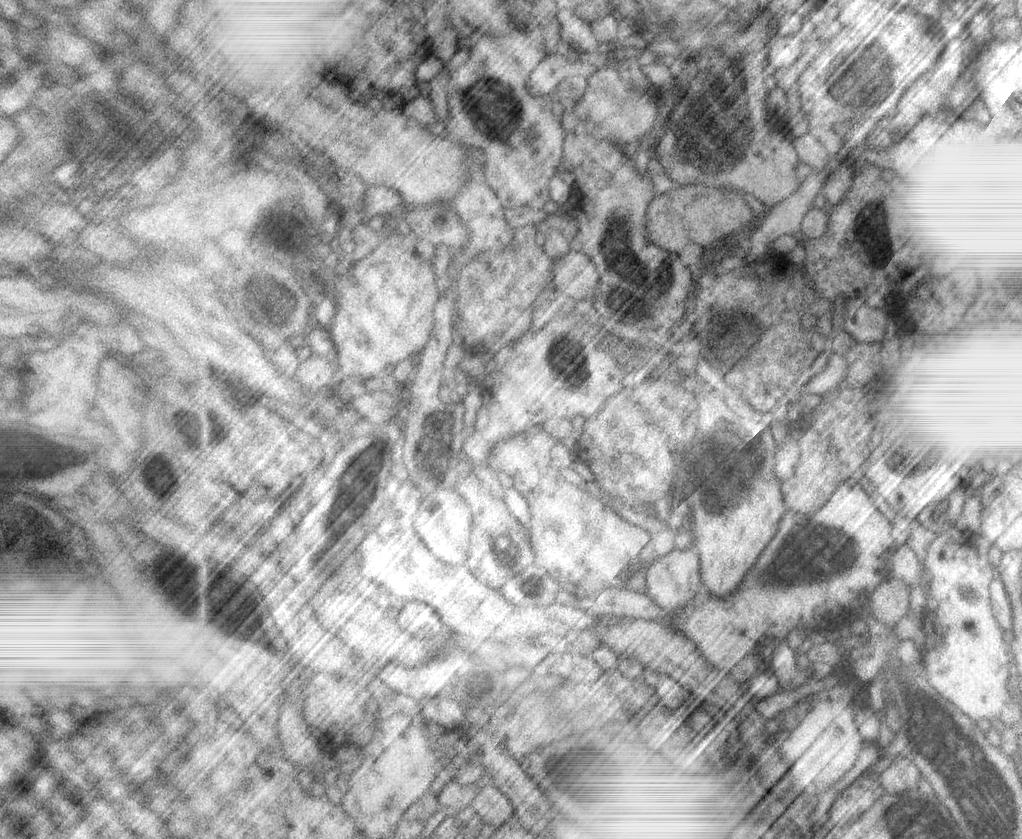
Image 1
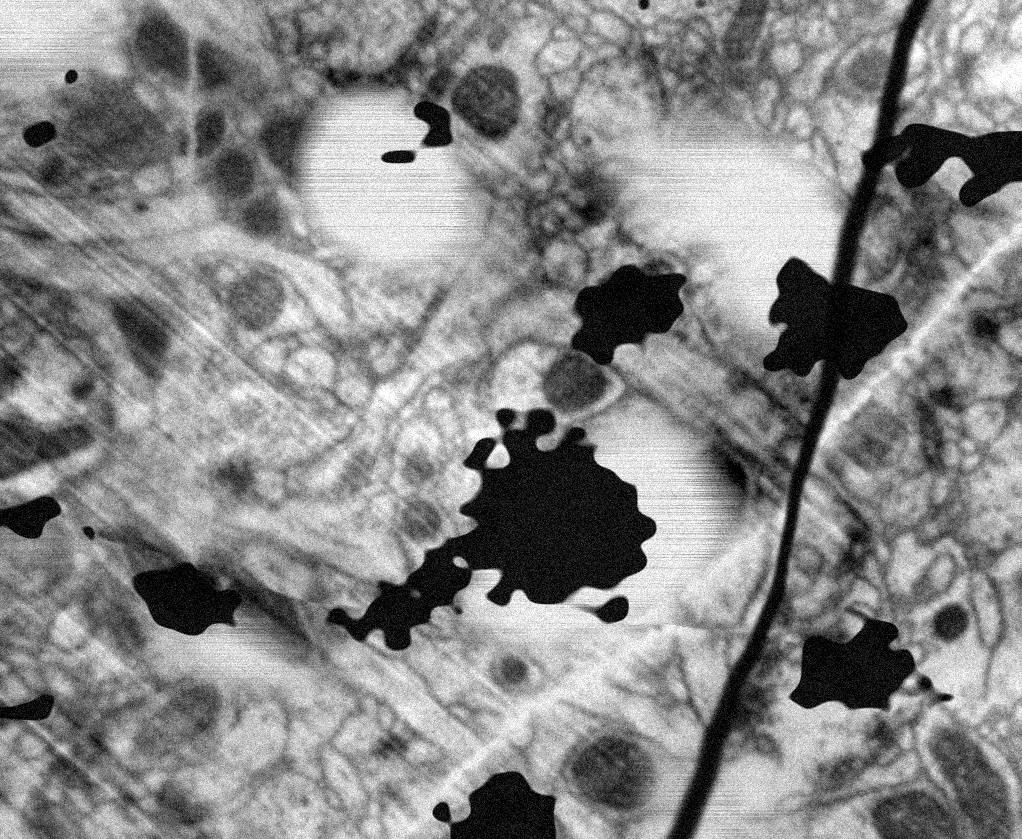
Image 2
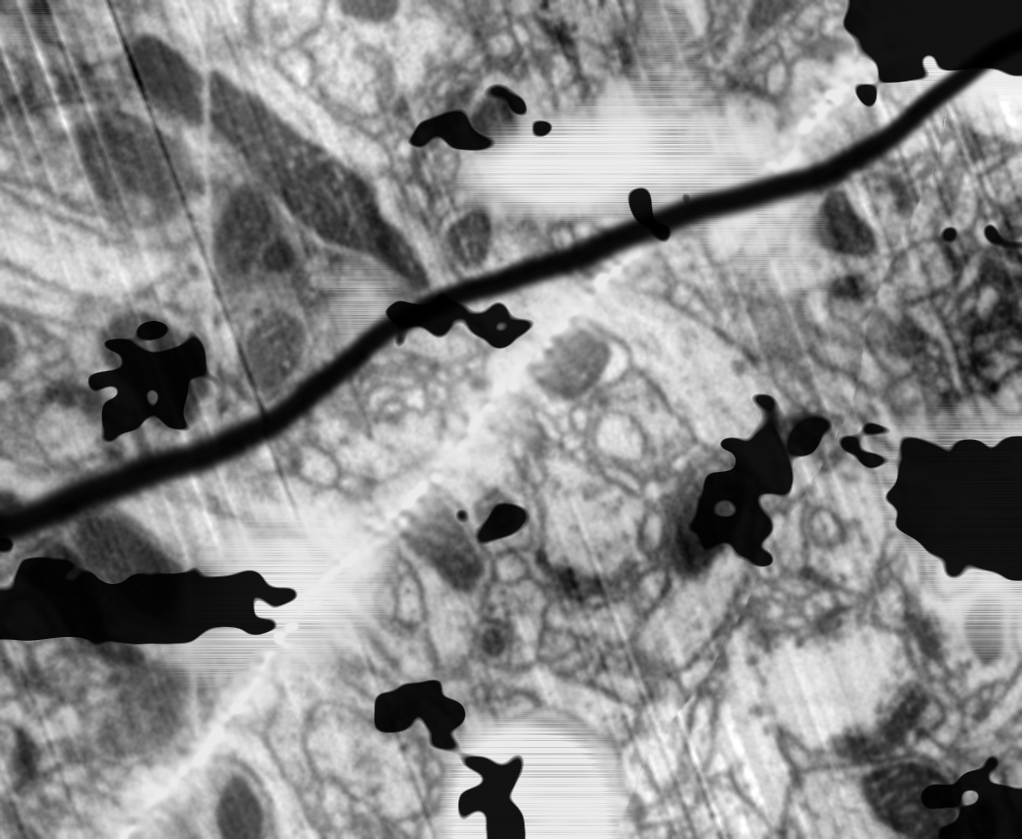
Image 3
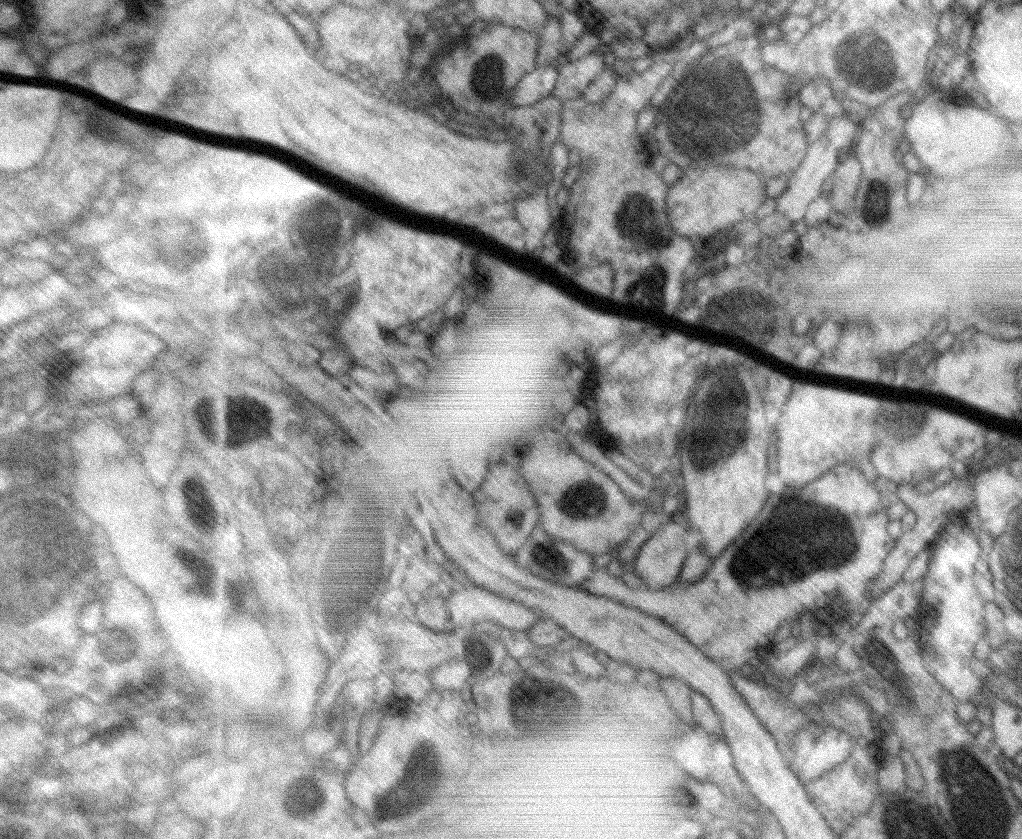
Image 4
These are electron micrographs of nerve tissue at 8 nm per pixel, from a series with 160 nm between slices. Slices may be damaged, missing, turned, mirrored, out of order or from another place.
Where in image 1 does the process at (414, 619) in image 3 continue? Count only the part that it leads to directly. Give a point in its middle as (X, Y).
(422, 621)

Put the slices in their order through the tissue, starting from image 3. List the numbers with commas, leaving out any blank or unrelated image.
3, 2, 1, 4

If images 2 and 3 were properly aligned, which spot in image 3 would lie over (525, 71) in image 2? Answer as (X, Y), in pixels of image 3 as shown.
(533, 100)

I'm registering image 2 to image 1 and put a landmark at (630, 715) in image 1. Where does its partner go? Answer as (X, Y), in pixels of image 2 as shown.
(669, 729)

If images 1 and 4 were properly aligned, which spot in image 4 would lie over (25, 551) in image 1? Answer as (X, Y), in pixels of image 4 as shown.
(42, 547)

